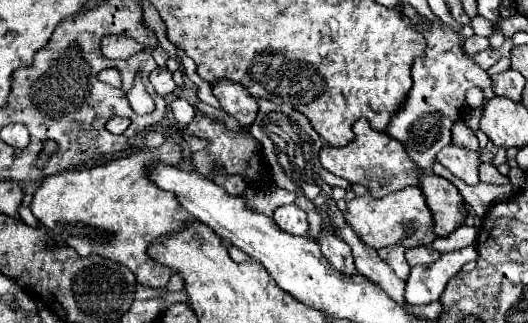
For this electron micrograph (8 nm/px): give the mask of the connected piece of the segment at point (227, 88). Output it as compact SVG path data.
M218 80L212 84L212 94L218 98L220 108L234 116L244 128L248 128L258 112L256 98L242 86L230 80Z

